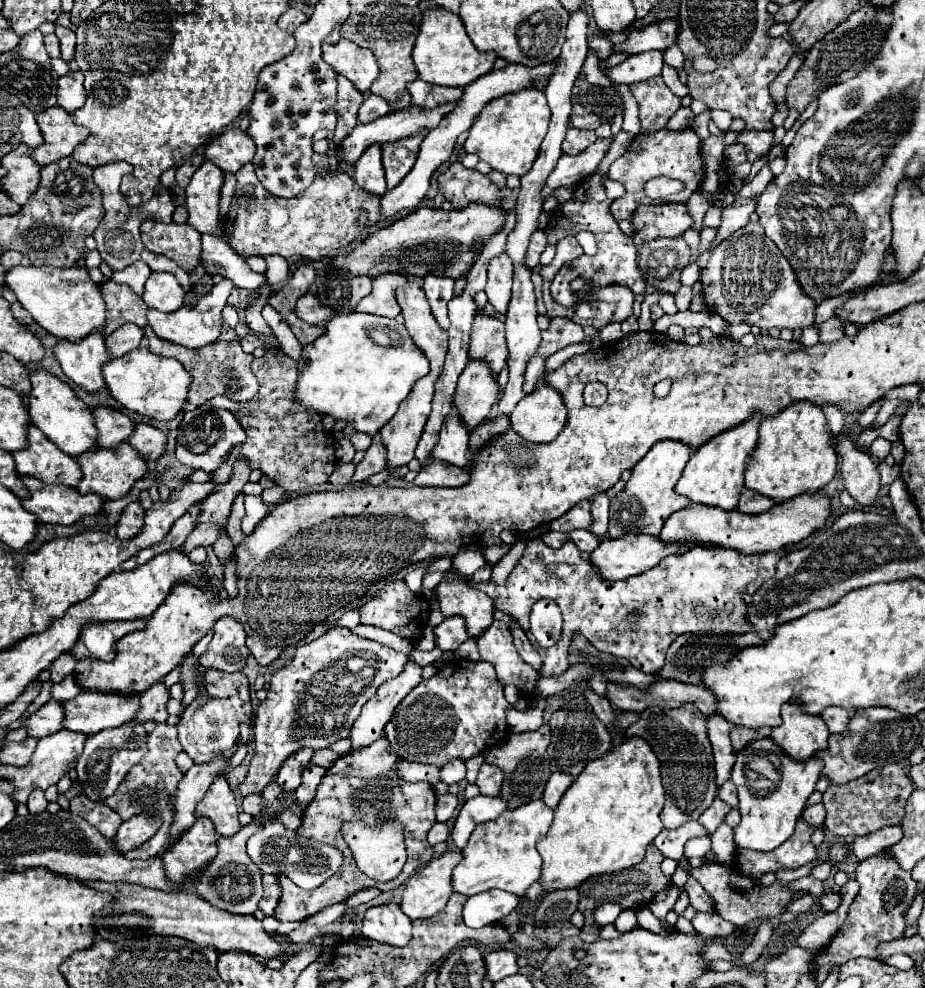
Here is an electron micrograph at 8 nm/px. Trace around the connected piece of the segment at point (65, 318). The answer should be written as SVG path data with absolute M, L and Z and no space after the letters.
M15 266L5 272L5 286L17 296L21 306L49 334L67 340L79 340L93 330L105 326L105 300L99 284L95 284L85 266L53 268L53 266Z

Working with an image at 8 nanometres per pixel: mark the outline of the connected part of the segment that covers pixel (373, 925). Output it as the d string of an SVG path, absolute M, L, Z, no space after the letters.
M399 904L373 906L365 912L363 928L365 938L391 946L407 946L411 940L411 918L407 918Z

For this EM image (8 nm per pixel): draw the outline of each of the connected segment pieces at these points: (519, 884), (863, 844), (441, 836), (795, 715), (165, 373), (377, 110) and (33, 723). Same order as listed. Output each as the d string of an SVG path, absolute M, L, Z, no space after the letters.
M531 800L515 810L505 810L497 820L479 824L463 848L463 862L459 862L453 870L453 888L465 896L491 888L525 896L527 888L541 876L543 862L535 846L547 834L553 816L555 810L545 806L543 800Z
M885 826L877 832L871 832L871 834L865 834L865 836L859 836L853 840L853 854L859 858L859 860L865 860L869 856L875 856L887 848L891 848L895 842L899 842L899 838L903 836L901 832L901 826Z
M437 822L431 830L429 830L429 844L435 846L439 842L447 842L449 838L449 826L443 824L443 822Z
M789 700L781 708L783 724L773 728L771 738L795 760L807 760L817 750L827 748L829 728L821 716L801 710L799 702Z
M141 346L131 354L105 362L101 370L111 396L131 412L149 416L153 420L171 420L179 414L179 410L183 410L191 376L173 358L155 356L149 348Z
M365 94L365 100L359 108L359 122L367 124L367 122L373 122L373 120L389 114L389 112L391 112L391 108L383 98L373 96L373 94Z
M51 698L47 704L43 704L37 712L33 712L29 716L29 720L25 722L25 728L27 728L29 736L39 740L39 738L59 732L63 728L63 718L65 718L63 702Z

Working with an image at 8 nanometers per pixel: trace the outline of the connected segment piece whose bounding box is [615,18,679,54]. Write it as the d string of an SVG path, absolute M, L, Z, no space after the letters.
M677 18L661 20L657 24L647 26L647 30L629 34L629 40L623 46L615 46L615 52L627 52L627 54L639 54L639 52L649 52L649 50L663 52L677 42L677 34L679 34Z

